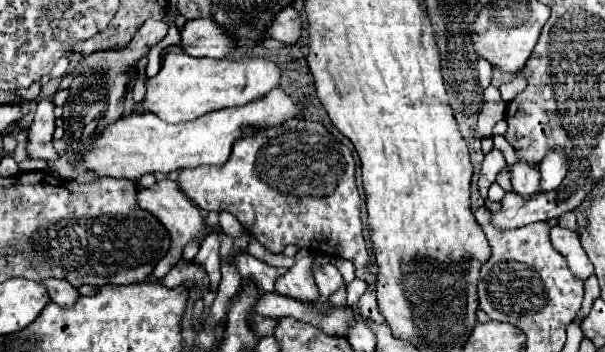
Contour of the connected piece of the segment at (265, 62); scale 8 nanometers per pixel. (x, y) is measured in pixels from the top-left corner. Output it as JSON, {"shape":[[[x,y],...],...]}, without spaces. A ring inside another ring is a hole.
{"shape":[[[167,53],[159,73],[147,79],[147,95],[139,103],[139,109],[141,113],[155,113],[167,123],[181,123],[209,111],[251,103],[275,89],[279,81],[281,65],[267,57],[209,59],[191,57],[187,53]]]}

